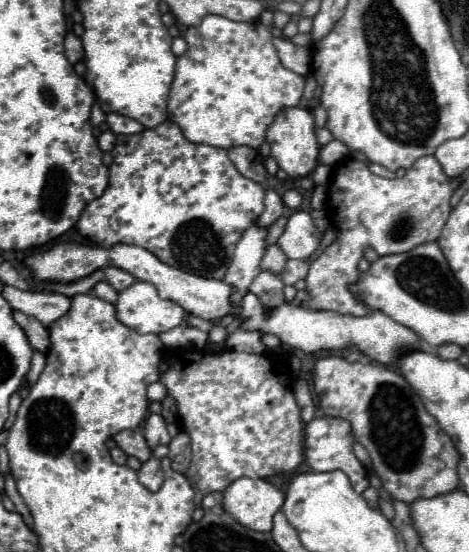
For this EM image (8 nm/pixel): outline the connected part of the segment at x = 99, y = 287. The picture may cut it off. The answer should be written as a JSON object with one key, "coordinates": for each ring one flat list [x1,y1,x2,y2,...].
{"coordinates":[[99,281,99,283,91,289,91,293,97,295,97,297,101,297,101,299,105,299,105,301,109,301,109,303,115,303,115,301,117,301,117,291,115,291,107,281]]}

